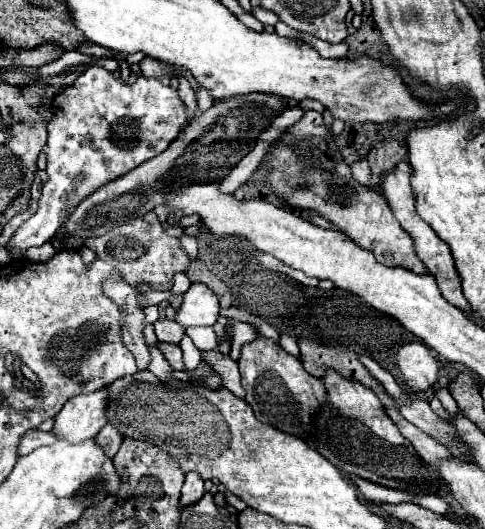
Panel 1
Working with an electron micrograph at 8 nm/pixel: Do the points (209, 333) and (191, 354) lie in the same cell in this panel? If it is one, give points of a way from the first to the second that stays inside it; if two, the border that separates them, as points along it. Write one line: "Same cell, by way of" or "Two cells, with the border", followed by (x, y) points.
Two cells, with the border (186, 334), (187, 336), (189, 336), (189, 338), (191, 338), (193, 344), (201, 352)

